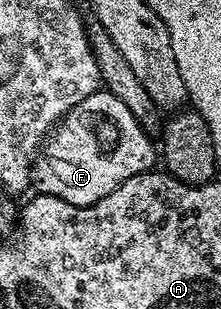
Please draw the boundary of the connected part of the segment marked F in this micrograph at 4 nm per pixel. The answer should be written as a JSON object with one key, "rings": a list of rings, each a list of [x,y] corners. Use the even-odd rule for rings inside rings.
{"rings":[[[107,90],[95,92],[53,127],[32,164],[31,187],[36,187],[37,193],[57,196],[74,206],[90,206],[106,198],[110,190],[118,190],[126,178],[134,178],[140,172],[150,172],[157,167],[158,148],[152,145],[152,140],[153,137],[144,131],[138,118],[130,114],[126,102],[114,98],[114,94]],[[92,116],[112,120],[120,135],[109,152],[100,149],[100,140],[92,129]]]}

